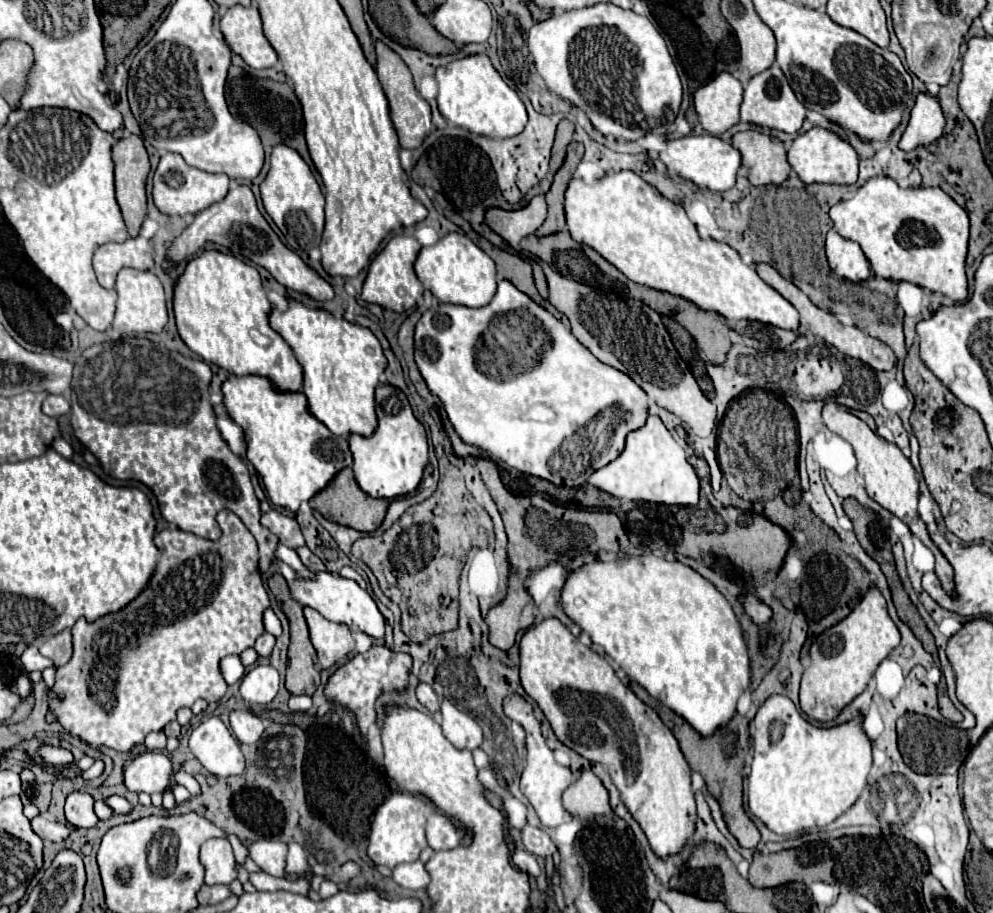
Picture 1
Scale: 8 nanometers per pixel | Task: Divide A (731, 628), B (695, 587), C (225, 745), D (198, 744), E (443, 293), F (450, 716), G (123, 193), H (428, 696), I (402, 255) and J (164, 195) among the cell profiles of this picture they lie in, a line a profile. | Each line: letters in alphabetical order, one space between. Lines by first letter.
A B
C D
E
F
G
H
I
J

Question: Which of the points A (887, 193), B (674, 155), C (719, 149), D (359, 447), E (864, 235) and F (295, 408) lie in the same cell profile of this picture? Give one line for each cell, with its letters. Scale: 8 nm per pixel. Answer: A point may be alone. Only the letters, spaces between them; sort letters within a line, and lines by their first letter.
A E
B C
D
F

